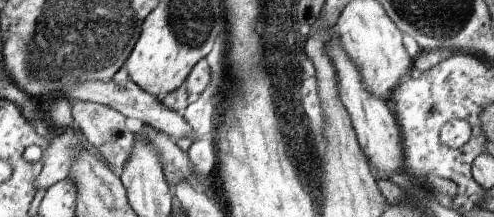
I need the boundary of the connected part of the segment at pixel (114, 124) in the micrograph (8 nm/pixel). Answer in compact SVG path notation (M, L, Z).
M80 101L72 102L71 116L93 151L99 149L112 164L125 166L135 140L126 126L126 116L104 104Z

